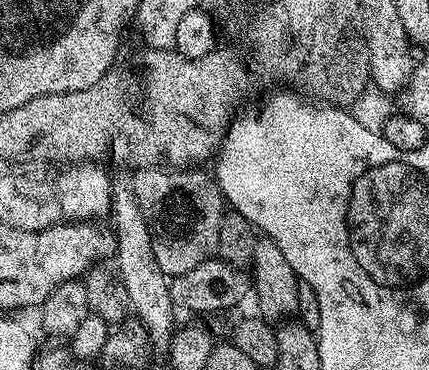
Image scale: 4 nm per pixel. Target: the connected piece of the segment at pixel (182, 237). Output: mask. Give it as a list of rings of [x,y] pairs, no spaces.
[[[143,166],[138,170],[140,172],[135,180],[130,181],[130,186],[147,223],[157,266],[161,266],[161,270],[170,278],[185,274],[185,270],[193,270],[193,266],[201,266],[201,262],[212,259],[219,250],[221,222],[225,215],[223,193],[214,175],[207,170],[176,170],[171,166]]]

